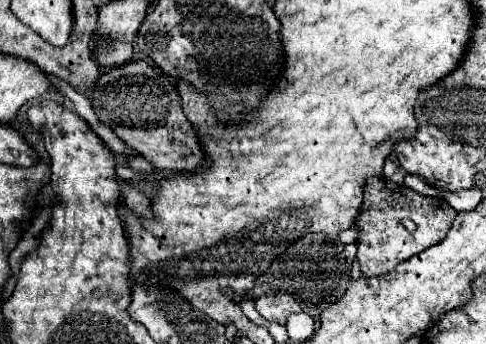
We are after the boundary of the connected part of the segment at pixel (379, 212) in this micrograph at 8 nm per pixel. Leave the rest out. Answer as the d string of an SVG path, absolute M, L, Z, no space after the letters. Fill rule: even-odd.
M373 178L365 186L363 214L361 214L361 218L355 220L355 228L359 230L357 258L361 262L363 276L383 276L389 270L393 270L397 264L427 250L429 246L441 242L447 236L455 216L457 216L457 212L443 198L421 196L387 178ZM403 218L409 218L417 224L415 234L409 234L401 226L399 220L403 220Z

